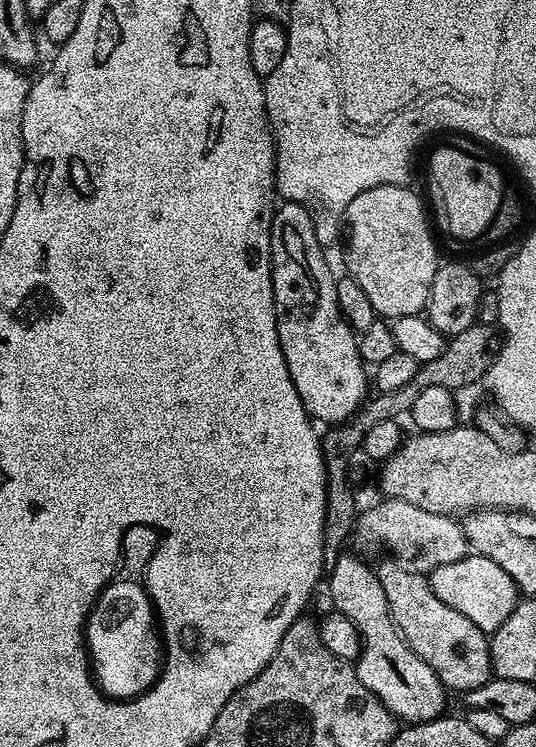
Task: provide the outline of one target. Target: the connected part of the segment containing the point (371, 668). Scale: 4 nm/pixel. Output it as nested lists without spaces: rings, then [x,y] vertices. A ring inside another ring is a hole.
[[[337,555],[333,559],[337,559],[333,564],[331,561],[326,584],[328,580],[328,596],[332,599],[331,607],[337,612],[346,614],[346,618],[350,618],[350,622],[354,622],[360,635],[360,657],[354,661],[354,667],[362,686],[366,686],[366,690],[373,692],[382,702],[384,709],[405,725],[425,724],[431,720],[437,720],[446,712],[444,683],[438,678],[438,674],[434,674],[434,670],[430,670],[430,666],[426,666],[426,662],[422,662],[422,658],[418,658],[418,654],[414,654],[414,650],[410,650],[410,646],[404,641],[396,624],[388,615],[386,593],[382,591],[382,582],[376,577],[376,568],[373,565],[363,564],[356,556],[344,555]]]

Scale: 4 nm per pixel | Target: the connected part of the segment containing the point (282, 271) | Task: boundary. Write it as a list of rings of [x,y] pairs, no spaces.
[[[284,202],[272,213],[272,293],[276,307],[276,333],[294,378],[294,390],[302,398],[302,406],[313,421],[321,420],[324,426],[340,424],[348,420],[360,409],[370,392],[370,380],[364,377],[366,365],[360,359],[360,346],[357,333],[345,320],[338,306],[336,293],[337,277],[332,276],[332,268],[324,257],[325,249],[316,237],[316,220],[303,204]]]

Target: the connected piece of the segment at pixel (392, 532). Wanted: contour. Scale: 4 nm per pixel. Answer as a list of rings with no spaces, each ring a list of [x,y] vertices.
[[[391,498],[381,499],[381,504],[368,508],[359,513],[354,527],[354,540],[365,544],[368,548],[385,548],[391,559],[401,564],[411,572],[433,572],[438,566],[446,566],[450,562],[458,562],[464,556],[469,555],[468,540],[464,536],[463,527],[451,516],[439,516],[430,510],[422,510],[422,506],[410,506],[410,502],[393,500]]]

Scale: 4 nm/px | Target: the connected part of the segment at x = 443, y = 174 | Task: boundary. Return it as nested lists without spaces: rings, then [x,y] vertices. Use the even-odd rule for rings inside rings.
[[[453,146],[436,148],[428,160],[428,176],[444,207],[444,224],[456,240],[476,240],[494,222],[506,191],[504,176],[483,155],[472,155]]]

